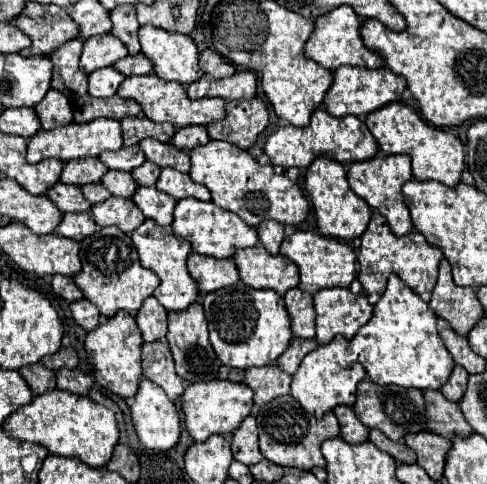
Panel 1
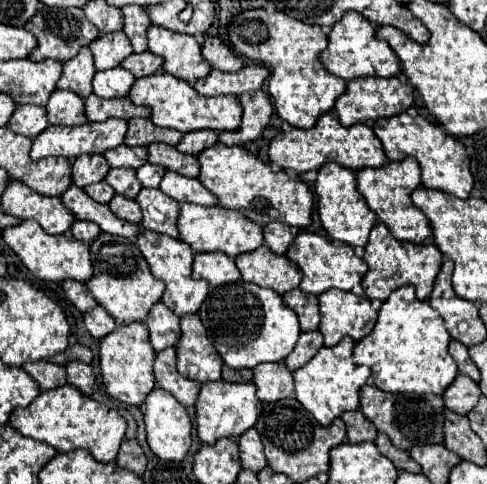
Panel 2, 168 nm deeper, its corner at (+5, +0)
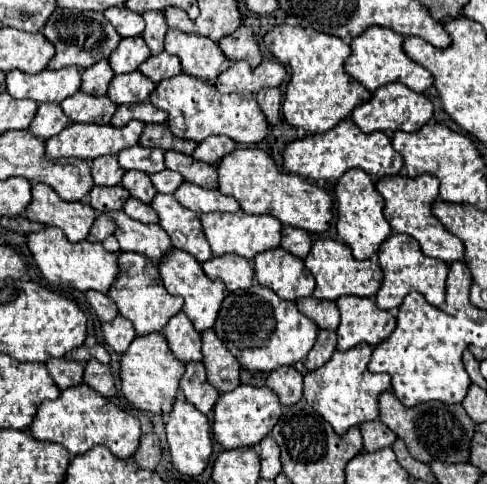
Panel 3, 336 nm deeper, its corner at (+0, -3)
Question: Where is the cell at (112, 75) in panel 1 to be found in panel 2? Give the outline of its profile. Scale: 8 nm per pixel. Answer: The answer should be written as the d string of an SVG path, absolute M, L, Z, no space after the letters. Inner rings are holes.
M121 66L103 70L103 72L97 72L93 78L93 92L101 98L123 98L129 94L135 80L137 78Z

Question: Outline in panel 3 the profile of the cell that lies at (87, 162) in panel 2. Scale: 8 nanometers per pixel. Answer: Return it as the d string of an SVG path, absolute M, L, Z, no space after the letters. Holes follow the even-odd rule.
M98 157L92 161L92 179L96 185L118 185L122 181L124 169L118 165L116 157Z

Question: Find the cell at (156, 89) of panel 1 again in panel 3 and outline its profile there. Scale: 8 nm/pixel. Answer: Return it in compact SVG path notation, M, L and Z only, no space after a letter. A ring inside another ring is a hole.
M186 73L160 81L150 93L150 101L154 107L168 113L168 127L180 139L200 143L208 135L226 135L238 143L258 143L268 135L268 123L264 123L264 115L260 115L260 107L252 93L220 95L214 83L200 81Z

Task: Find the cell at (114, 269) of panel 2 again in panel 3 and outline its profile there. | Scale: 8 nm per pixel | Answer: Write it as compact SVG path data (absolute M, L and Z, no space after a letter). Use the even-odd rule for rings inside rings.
M120 251L118 269L120 269L120 273L118 273L116 281L112 283L110 291L106 293L118 305L118 313L134 323L136 335L148 335L154 331L162 331L164 323L168 323L168 319L182 309L182 299L176 295L170 295L166 291L156 265L146 255L132 253L132 251L128 251L128 253Z

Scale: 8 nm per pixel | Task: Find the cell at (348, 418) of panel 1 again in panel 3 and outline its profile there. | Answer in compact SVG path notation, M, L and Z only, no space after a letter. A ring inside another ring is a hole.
M378 419L360 423L360 433L364 441L364 451L378 451L382 447L390 447L396 441L396 435Z

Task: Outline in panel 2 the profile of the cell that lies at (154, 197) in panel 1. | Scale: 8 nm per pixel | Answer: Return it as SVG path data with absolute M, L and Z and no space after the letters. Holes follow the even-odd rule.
M143 188L139 196L135 198L143 210L143 222L141 226L159 234L167 234L171 238L179 238L177 230L177 218L181 204L163 194L159 188Z

